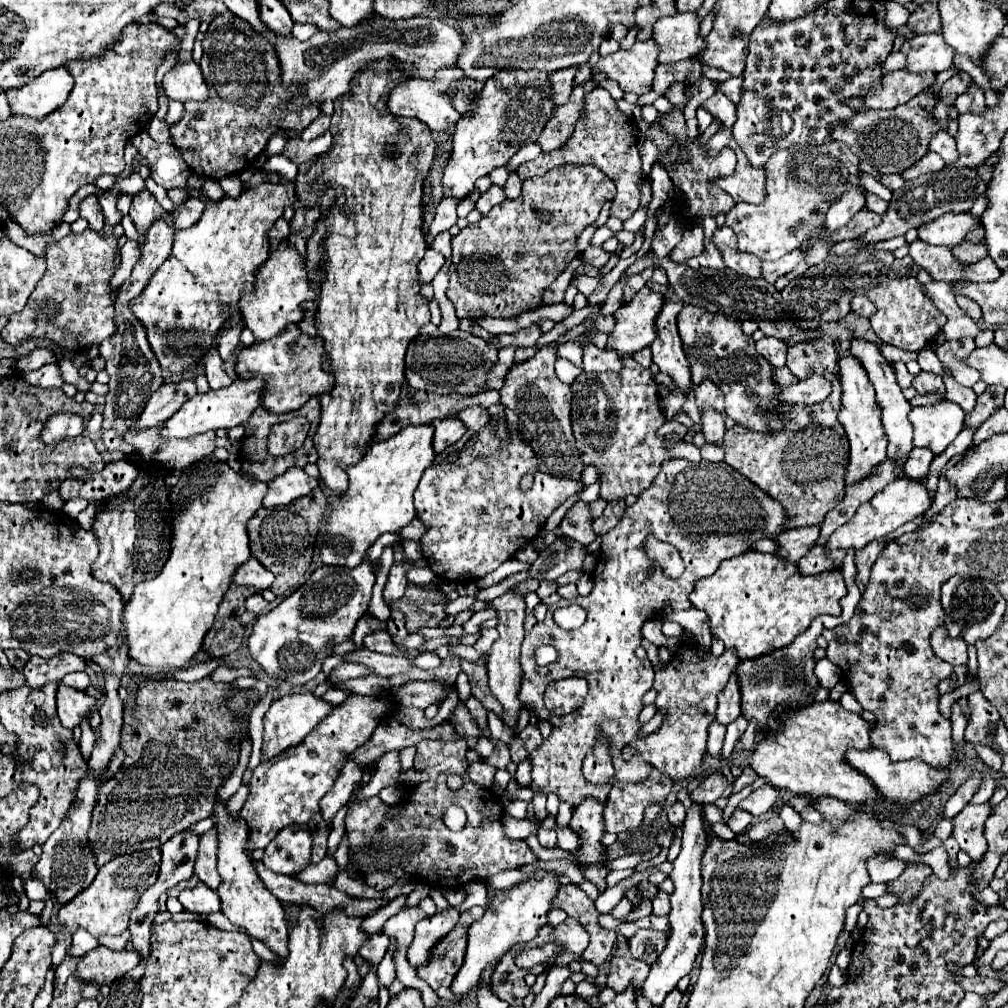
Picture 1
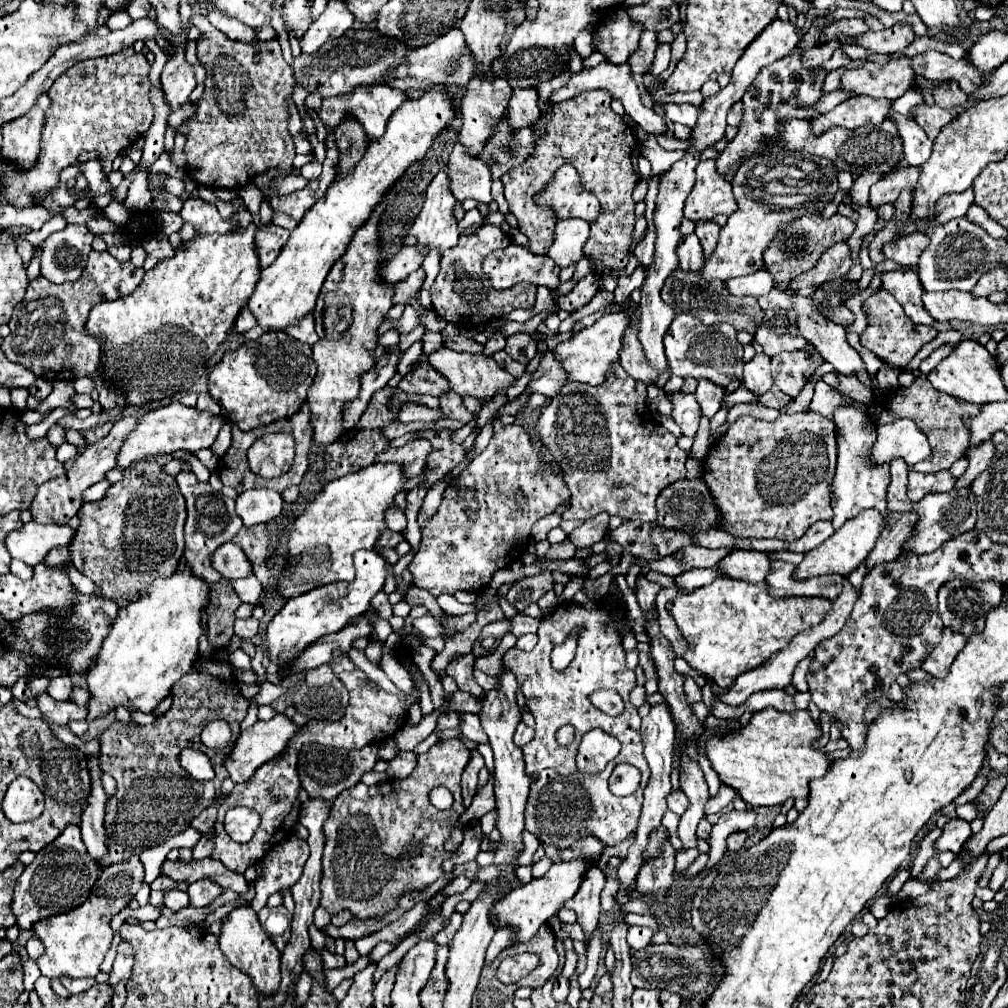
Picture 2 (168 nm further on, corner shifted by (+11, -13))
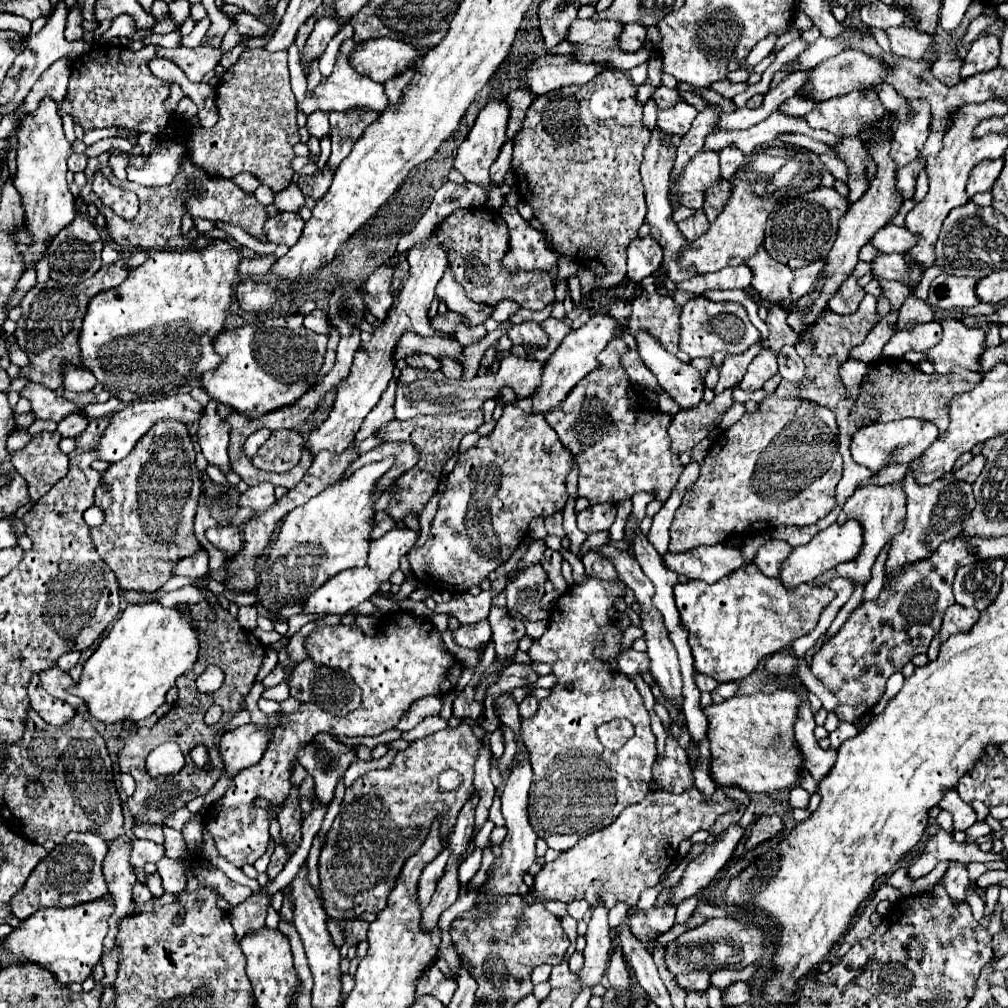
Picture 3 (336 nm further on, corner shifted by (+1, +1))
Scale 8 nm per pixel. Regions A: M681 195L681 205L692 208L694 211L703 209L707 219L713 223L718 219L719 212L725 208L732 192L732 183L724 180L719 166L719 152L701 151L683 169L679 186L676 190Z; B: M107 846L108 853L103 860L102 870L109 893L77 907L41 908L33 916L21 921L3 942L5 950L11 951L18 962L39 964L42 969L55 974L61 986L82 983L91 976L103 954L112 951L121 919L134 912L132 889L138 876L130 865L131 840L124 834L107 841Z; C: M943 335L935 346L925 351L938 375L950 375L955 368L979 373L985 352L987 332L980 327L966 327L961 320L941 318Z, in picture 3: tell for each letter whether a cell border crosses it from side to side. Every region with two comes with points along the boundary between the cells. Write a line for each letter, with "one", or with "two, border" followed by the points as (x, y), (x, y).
A: two, border (723, 179), (717, 184), (711, 185), (705, 191), (703, 208)
B: two, border (110, 893), (114, 900), (114, 909), (107, 919), (108, 929), (103, 938), (103, 953)
C: one

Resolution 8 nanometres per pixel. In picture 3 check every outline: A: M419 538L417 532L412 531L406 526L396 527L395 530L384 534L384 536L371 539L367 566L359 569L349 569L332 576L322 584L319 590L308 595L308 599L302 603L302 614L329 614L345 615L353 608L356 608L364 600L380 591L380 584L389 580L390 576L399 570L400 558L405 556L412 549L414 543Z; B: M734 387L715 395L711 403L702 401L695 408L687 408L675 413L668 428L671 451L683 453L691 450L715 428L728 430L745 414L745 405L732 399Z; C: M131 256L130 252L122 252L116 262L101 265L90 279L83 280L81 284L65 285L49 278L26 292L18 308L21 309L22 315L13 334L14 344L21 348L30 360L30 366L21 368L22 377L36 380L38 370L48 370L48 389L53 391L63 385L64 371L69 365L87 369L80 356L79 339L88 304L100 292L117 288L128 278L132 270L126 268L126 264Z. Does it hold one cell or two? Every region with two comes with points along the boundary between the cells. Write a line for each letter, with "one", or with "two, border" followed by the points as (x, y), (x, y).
A: one
B: two, border (735, 403), (720, 417), (718, 427)
C: one

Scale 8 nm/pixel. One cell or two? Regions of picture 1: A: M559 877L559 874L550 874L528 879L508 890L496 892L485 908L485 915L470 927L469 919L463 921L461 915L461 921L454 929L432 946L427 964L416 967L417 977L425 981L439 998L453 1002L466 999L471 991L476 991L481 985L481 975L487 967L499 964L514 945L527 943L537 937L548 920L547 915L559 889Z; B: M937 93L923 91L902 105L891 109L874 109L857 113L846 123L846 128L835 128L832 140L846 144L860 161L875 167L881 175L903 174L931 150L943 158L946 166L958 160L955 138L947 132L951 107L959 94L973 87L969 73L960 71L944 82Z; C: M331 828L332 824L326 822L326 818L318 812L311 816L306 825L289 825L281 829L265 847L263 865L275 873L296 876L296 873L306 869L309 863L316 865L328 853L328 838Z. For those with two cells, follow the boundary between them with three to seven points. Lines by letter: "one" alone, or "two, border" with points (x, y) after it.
A: two, border (468, 926), (467, 942), (462, 963), (449, 985), (449, 991), (457, 1000)
B: two, border (946, 132), (939, 131), (929, 141), (930, 149)
C: two, border (306, 824), (311, 837), (309, 862)

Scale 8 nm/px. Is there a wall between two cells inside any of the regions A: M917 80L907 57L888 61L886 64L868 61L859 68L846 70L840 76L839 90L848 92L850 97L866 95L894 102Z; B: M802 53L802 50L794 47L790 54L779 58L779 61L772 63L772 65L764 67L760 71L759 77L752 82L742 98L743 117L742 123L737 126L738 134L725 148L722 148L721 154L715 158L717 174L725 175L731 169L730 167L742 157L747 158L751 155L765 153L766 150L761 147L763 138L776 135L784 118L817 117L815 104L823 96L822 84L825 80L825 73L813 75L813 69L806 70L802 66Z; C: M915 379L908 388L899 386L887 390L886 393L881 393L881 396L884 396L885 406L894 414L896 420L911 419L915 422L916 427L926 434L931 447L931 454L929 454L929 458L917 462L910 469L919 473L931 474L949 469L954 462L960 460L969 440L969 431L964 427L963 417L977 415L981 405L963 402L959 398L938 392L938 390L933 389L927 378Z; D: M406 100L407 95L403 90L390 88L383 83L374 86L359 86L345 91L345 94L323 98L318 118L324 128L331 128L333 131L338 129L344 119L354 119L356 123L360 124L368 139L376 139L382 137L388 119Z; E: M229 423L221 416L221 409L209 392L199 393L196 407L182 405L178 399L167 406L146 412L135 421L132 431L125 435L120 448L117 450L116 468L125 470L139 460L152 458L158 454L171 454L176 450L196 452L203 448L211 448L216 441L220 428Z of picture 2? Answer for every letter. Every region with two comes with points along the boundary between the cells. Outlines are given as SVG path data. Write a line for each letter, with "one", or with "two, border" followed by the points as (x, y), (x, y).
A: one
B: one
C: one
D: one
E: two, border (194, 407), (200, 412), (212, 416), (220, 415)

